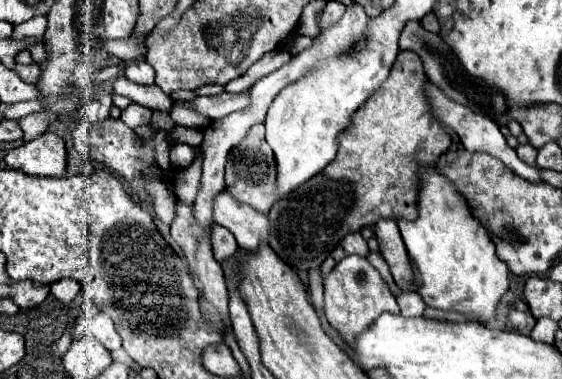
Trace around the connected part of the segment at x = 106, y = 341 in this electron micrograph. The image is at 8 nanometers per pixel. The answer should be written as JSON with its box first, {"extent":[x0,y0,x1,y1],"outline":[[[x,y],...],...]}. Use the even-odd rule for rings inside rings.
{"extent":[90,312,122,350],"outline":[[[104,312],[96,314],[90,322],[90,334],[94,334],[108,350],[118,350],[122,348],[122,340],[120,340],[120,334],[116,332],[116,326],[112,322],[112,318],[106,318]]]}

